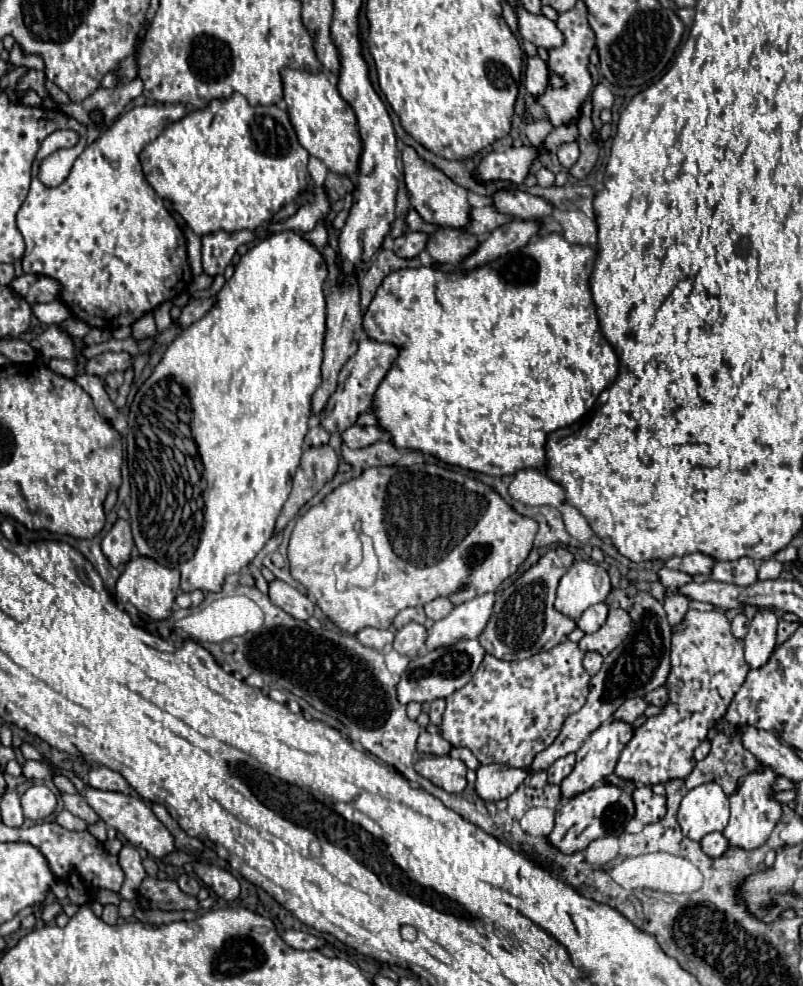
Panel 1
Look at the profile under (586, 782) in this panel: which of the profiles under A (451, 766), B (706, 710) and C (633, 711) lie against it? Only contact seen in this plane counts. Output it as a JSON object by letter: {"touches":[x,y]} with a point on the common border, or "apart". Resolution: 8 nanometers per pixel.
{"A":"apart","B":{"touches":[621,751]},"C":{"touches":[622,719]}}

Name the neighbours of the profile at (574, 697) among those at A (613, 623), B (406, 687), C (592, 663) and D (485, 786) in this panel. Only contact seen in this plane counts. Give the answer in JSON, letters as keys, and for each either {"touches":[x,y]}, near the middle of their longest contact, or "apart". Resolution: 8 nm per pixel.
{"A":{"touches":[580,648]},"B":{"touches":[469,680]},"C":{"touches":[584,667]},"D":{"touches":[505,764]}}

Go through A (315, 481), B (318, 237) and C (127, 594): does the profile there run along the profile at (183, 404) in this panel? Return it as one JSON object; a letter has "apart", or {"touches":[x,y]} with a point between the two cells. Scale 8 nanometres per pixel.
{"A":{"touches":[289,492]},"B":{"touches":[311,242]},"C":{"touches":[164,565]}}

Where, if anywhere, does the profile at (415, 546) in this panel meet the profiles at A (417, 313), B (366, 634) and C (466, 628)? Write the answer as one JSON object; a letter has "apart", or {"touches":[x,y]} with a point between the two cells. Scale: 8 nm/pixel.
{"A":{"touches":[460,469]},"B":{"touches":[369,626]},"C":{"touches":[475,597]}}

